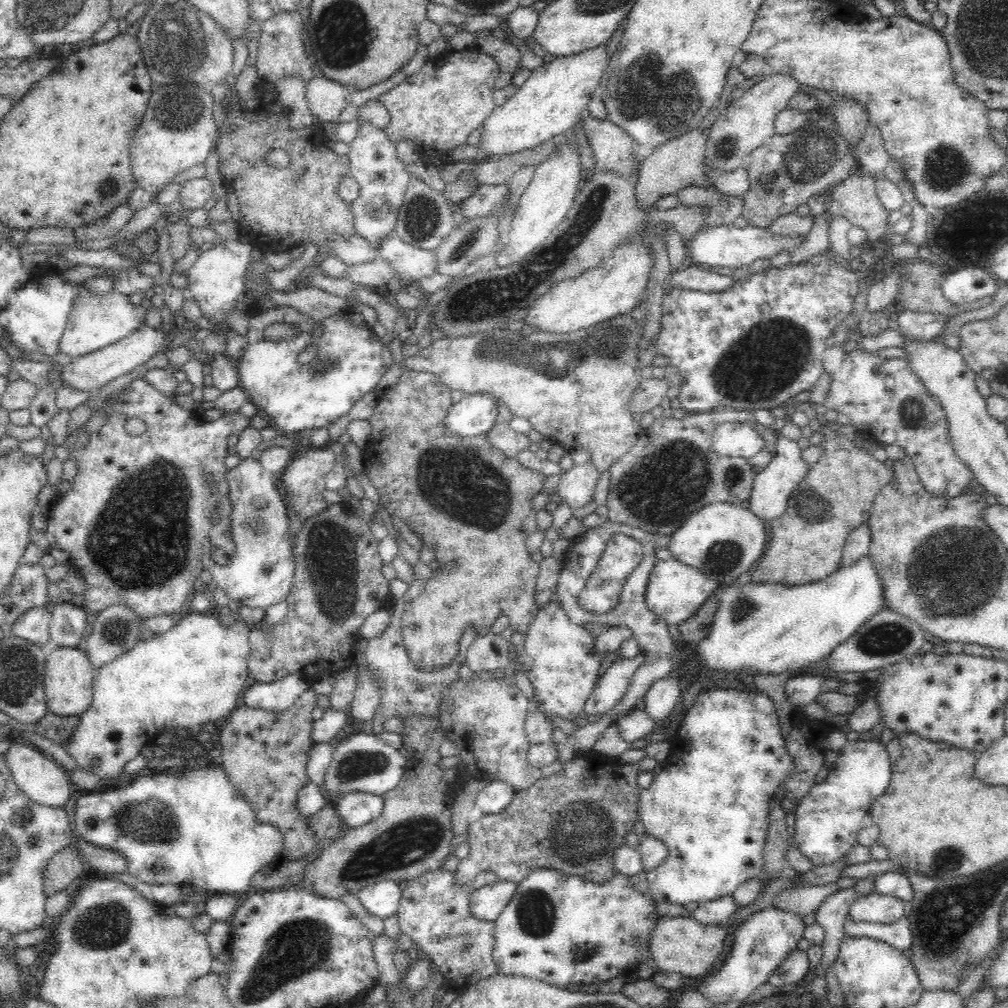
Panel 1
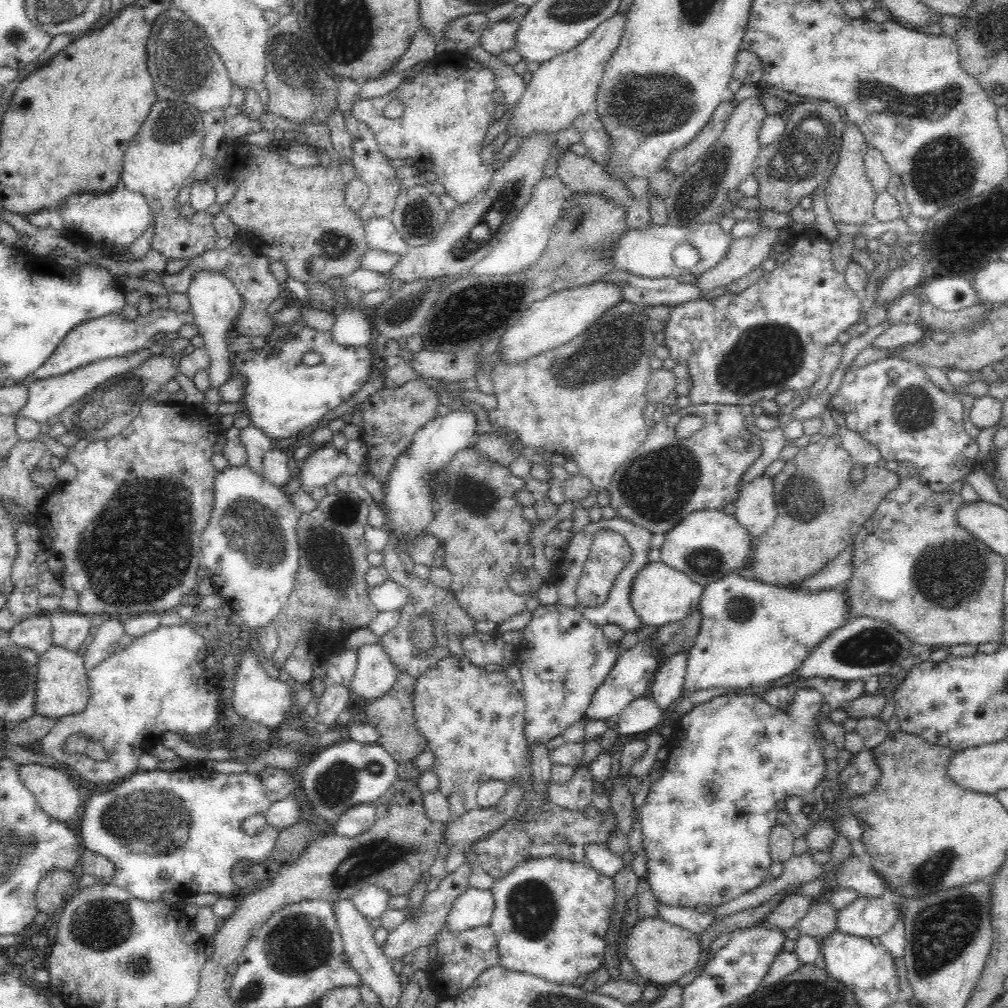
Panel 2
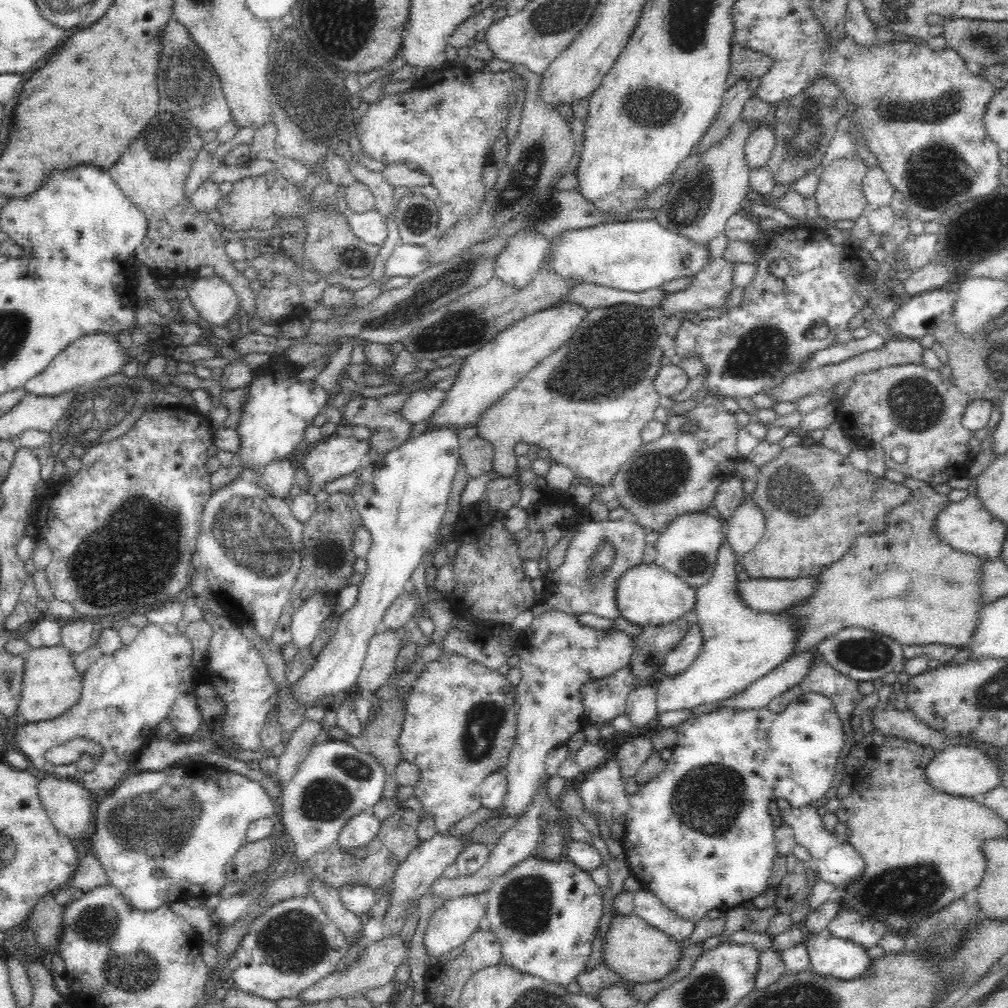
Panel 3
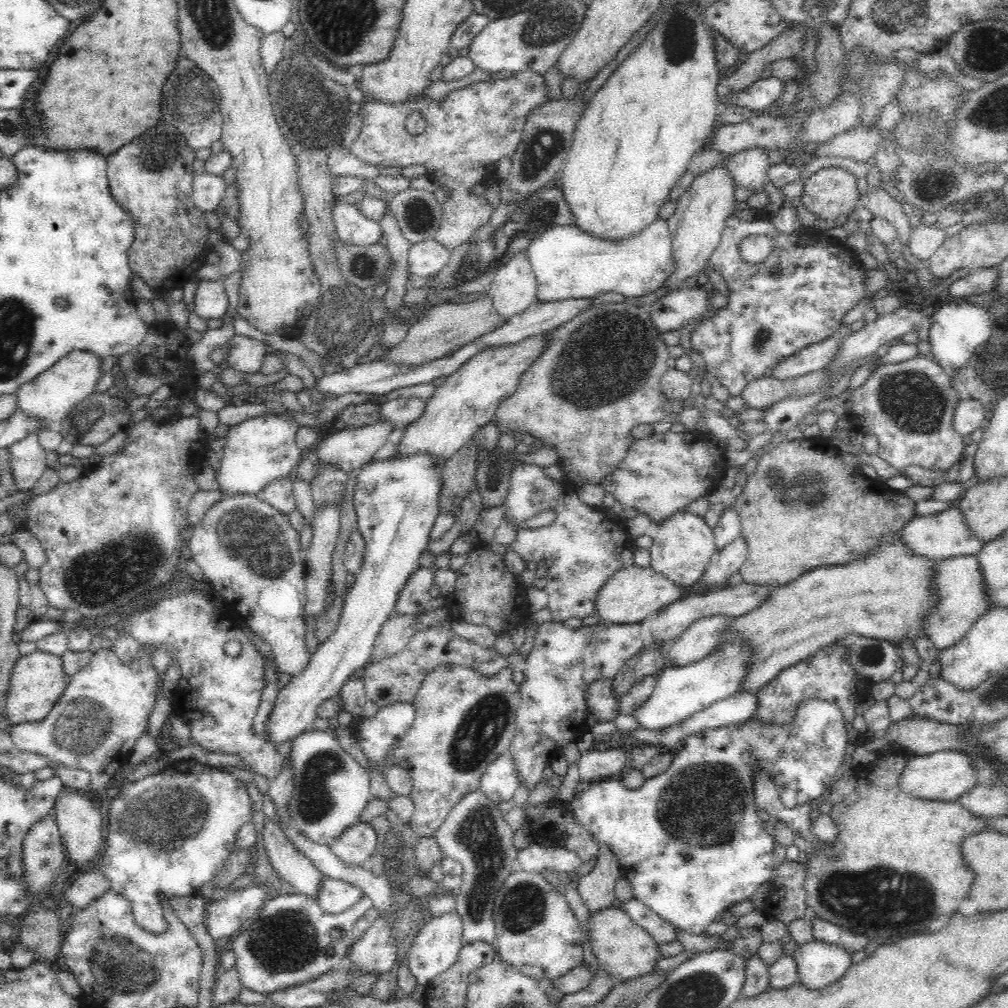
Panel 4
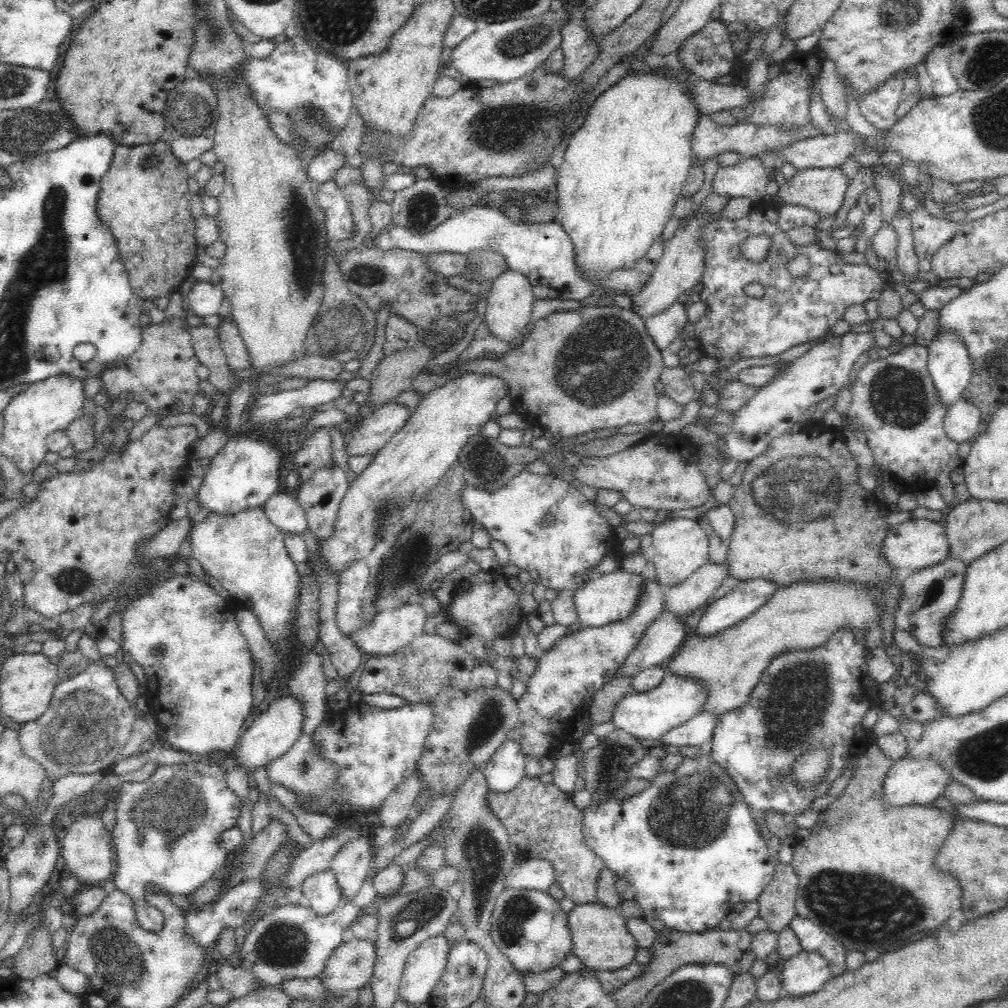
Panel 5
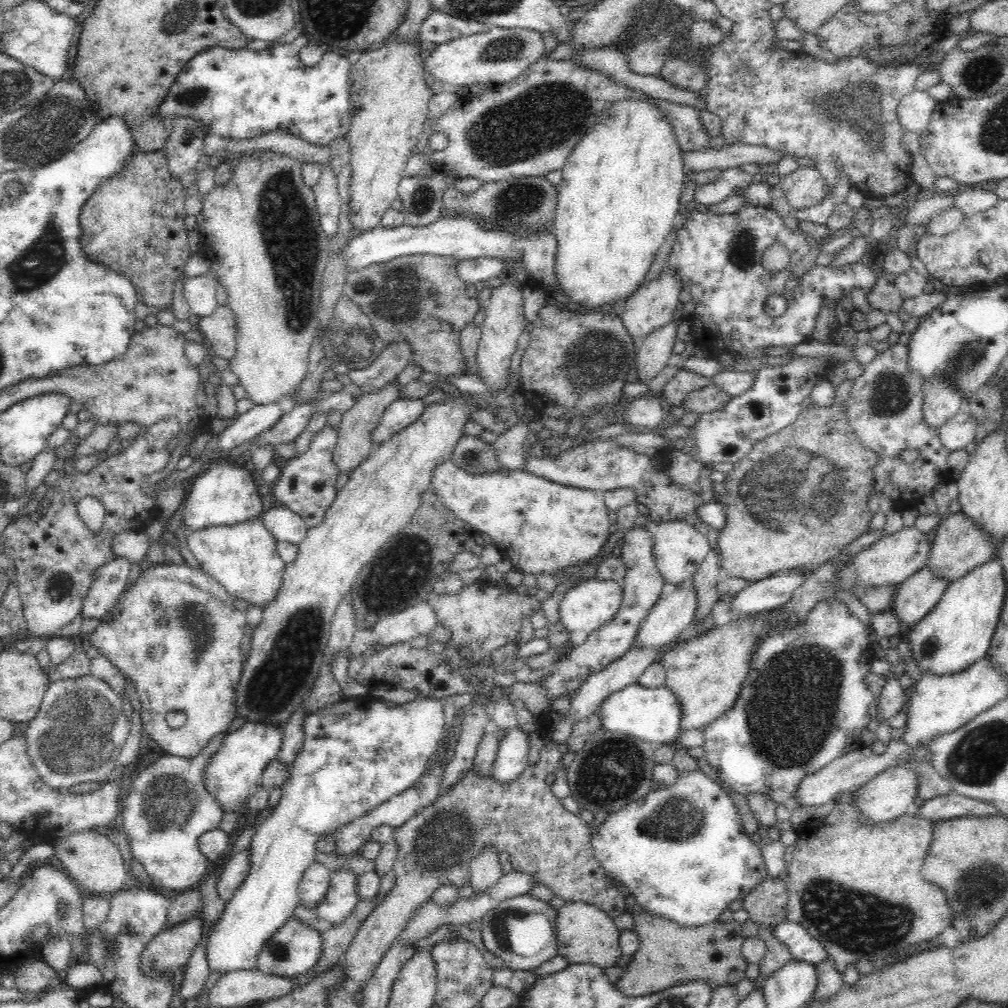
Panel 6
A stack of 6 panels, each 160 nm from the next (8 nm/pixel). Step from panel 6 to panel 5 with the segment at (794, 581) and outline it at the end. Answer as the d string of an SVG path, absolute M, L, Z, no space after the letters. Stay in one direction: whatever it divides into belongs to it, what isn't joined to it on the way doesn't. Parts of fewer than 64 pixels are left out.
M767 579L741 581L734 591L716 600L706 608L694 634L711 636L740 623L768 604L774 598L778 585Z

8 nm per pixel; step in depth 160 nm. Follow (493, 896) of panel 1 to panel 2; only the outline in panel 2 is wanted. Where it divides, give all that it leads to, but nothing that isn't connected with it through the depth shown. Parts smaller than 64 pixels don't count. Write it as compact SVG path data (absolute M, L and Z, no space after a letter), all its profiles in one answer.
M468 887L464 894L460 894L452 902L443 925L443 932L457 935L463 930L489 926L493 906L494 901L492 901L490 889L480 890Z

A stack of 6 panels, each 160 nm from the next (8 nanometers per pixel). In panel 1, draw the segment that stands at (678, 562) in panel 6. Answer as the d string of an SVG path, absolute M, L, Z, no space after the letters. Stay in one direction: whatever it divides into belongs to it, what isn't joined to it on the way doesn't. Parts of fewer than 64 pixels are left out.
M715 502L689 514L670 534L667 549L676 561L724 584L738 579L743 572L749 572L749 568L762 556L767 545L766 532L766 522L748 508L729 502Z

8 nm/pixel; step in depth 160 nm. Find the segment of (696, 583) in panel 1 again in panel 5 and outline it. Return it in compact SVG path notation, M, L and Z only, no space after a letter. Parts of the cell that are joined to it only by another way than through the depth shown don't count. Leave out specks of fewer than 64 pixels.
M623 569L602 575L592 575L576 591L573 607L577 613L577 621L583 628L598 628L610 623L616 623L627 618L640 598L644 576Z

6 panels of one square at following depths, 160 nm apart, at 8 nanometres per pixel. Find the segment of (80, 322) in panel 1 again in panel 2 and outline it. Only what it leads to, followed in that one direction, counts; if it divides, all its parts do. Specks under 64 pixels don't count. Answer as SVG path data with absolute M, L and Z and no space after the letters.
M152 309L146 317L138 315L132 321L124 321L120 314L106 315L75 326L56 347L56 350L48 357L48 360L39 370L32 373L27 383L34 383L46 378L60 378L64 374L70 374L74 370L103 361L105 358L125 357L137 350L148 346L153 337L160 332L178 332L182 326L195 324L191 311L178 313L171 309Z

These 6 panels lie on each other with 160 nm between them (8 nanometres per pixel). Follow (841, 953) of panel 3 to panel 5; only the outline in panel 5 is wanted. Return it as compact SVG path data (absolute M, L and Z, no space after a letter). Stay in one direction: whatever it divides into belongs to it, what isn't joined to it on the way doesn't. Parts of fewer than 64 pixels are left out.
M800 951L783 961L780 971L782 996L801 997L820 990L832 976L822 955Z

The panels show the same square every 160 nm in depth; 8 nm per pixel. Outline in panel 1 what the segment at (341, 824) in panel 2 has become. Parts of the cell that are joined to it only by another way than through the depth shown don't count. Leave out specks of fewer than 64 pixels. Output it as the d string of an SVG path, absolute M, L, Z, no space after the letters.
M351 792L343 794L335 803L340 819L348 828L376 820L382 812L382 796L377 794Z

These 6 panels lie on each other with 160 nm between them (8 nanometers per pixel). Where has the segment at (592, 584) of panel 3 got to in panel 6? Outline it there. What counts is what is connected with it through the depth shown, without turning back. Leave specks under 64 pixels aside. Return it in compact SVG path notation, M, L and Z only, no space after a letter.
M446 460L432 470L429 491L473 532L491 536L492 544L503 558L510 562L512 568L526 574L545 573L553 576L559 570L580 560L590 560L609 538L609 508L596 491L556 484L522 469L502 468L484 474L470 474L451 460Z

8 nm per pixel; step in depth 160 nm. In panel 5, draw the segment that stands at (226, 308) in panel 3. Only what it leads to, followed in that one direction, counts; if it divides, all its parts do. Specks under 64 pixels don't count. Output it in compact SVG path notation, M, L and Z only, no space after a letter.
M197 281L187 293L188 306L197 316L210 316L218 313L220 302L224 300L222 289L212 281Z

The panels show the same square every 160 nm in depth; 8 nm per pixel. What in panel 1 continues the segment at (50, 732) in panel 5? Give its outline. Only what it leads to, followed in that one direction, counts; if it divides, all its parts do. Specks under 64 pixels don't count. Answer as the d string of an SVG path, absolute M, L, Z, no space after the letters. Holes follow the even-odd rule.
M193 613L192 615L185 614L185 617L178 621L175 626L172 626L168 632L155 635L151 640L140 640L133 648L130 648L125 654L118 656L114 661L104 664L95 670L93 680L93 699L90 707L79 716L80 723L76 730L72 732L72 736L68 738L68 742L64 742L62 747L71 758L76 760L76 766L96 774L100 778L116 778L123 772L124 765L130 762L135 756L140 754L140 750L144 746L150 745L153 739L163 729L174 728L192 728L198 730L202 725L215 723L218 720L230 715L238 706L242 690L250 683L250 674L247 667L248 656L250 655L250 644L248 641L251 632L251 626L248 626L244 621L238 621L233 626L223 626L214 616L205 615L202 613ZM97 759L98 764L93 761Z

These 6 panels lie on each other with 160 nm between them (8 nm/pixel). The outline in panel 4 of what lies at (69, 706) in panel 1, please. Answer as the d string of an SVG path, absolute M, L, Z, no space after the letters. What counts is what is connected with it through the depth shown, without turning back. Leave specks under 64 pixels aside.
M39 651L32 652L28 656L20 656L10 670L3 717L13 724L44 719L55 706L56 700L60 698L68 682L70 677L64 673L62 661L58 656Z

